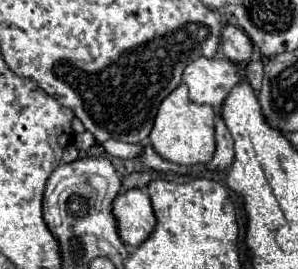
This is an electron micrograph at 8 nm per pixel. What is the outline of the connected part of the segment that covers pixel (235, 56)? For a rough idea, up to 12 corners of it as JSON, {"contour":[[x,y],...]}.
{"contour":[[233,25],[223,29],[221,49],[243,69],[251,59],[249,37]]}

